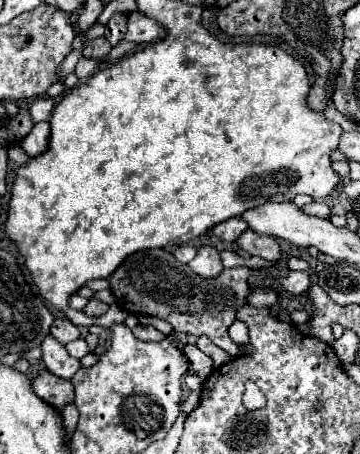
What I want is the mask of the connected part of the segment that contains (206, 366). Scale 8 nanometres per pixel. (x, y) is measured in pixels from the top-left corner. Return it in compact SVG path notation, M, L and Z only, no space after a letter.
M176 342L176 346L178 346L178 350L182 350L182 354L186 354L186 358L192 362L194 372L196 372L202 380L206 380L208 374L212 372L212 360L210 360L204 352L200 352L200 350L196 348L196 344Z

